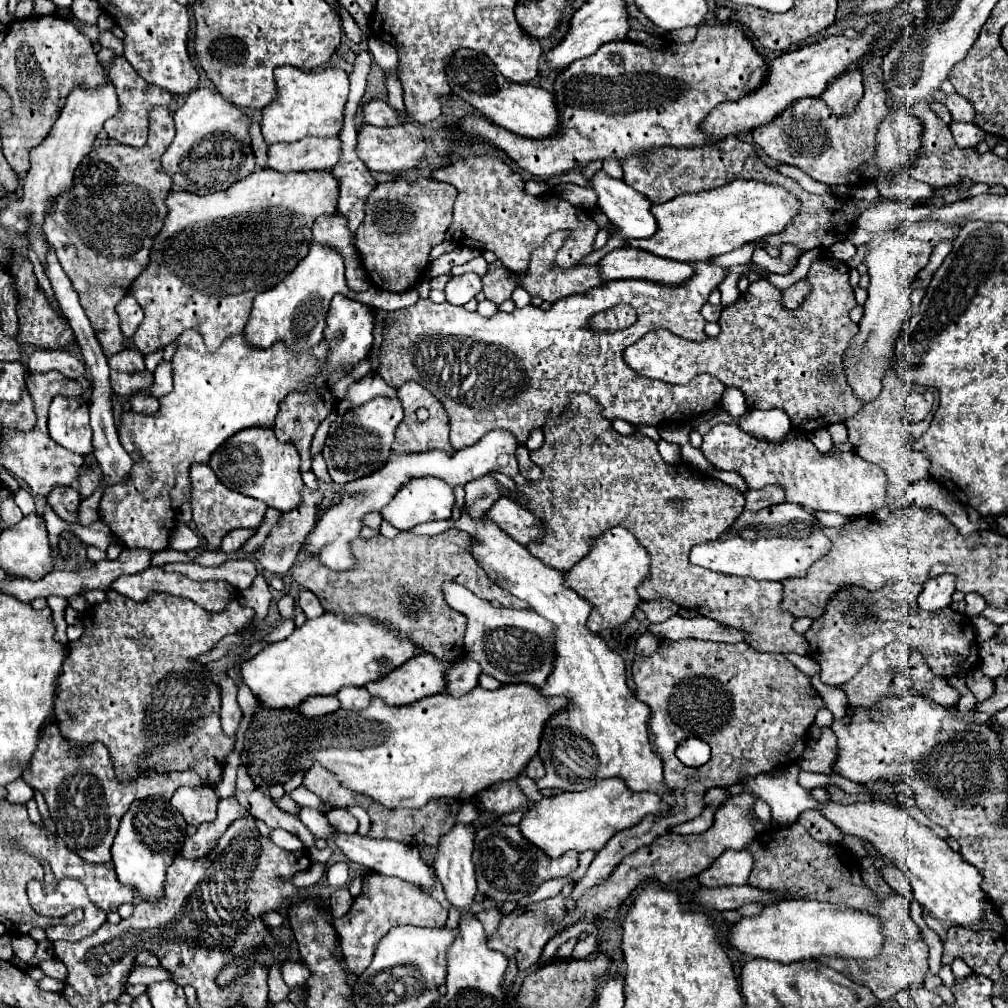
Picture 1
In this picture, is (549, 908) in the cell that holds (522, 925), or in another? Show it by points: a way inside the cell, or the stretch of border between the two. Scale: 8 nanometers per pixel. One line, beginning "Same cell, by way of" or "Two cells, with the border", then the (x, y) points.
Same cell, by way of (547, 918)

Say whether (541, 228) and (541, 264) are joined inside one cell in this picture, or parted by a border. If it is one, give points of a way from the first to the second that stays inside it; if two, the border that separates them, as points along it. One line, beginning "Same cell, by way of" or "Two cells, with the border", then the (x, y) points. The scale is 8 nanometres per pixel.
Two cells, with the border (525, 275), (530, 268), (532, 253), (538, 247), (543, 247), (546, 244), (546, 239), (552, 233), (561, 231)

